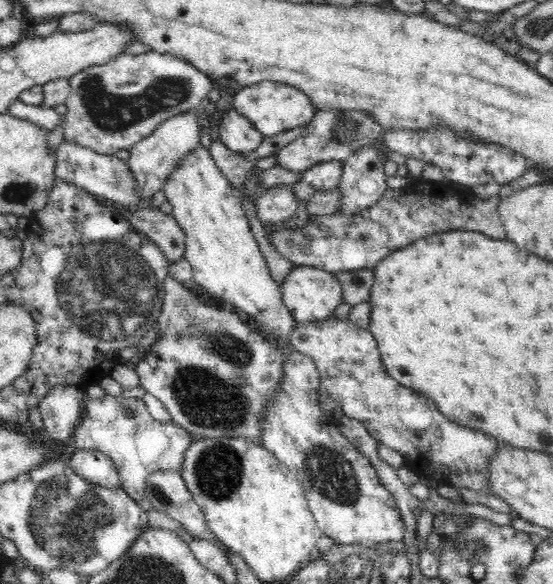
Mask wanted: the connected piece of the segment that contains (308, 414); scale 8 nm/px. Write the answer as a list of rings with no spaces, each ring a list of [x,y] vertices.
[[[291,351],[287,355],[282,392],[276,395],[272,410],[263,415],[264,432],[261,445],[297,472],[316,525],[325,536],[335,540],[336,544],[359,544],[371,548],[377,543],[403,539],[407,532],[405,521],[392,494],[382,485],[372,462],[341,435],[331,417],[323,414],[319,406],[322,387],[312,358],[297,351]]]

